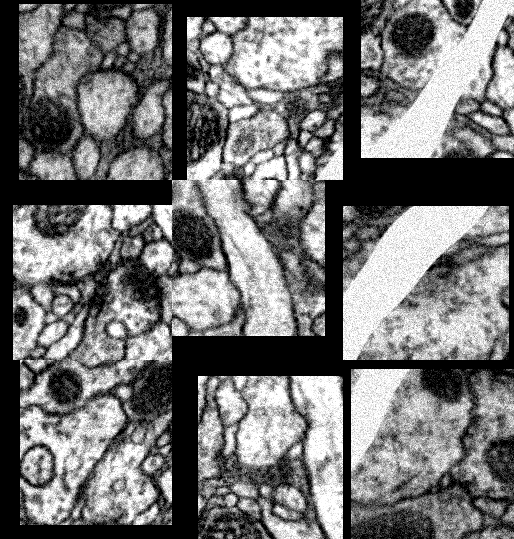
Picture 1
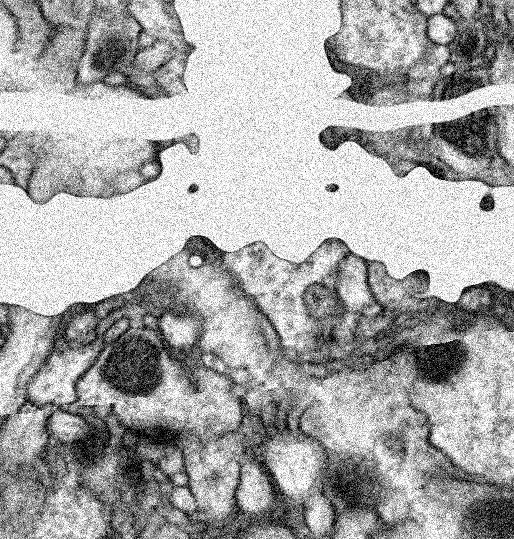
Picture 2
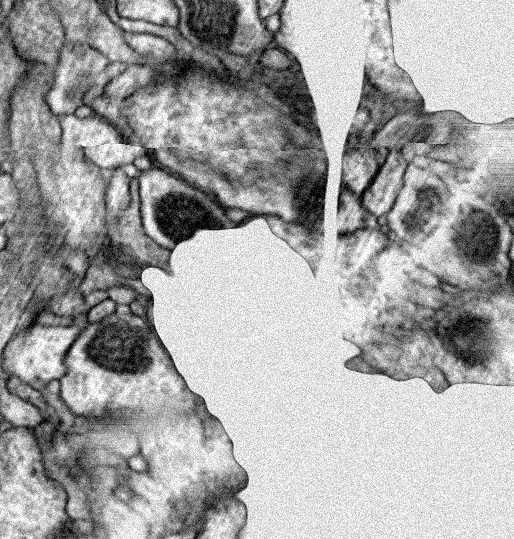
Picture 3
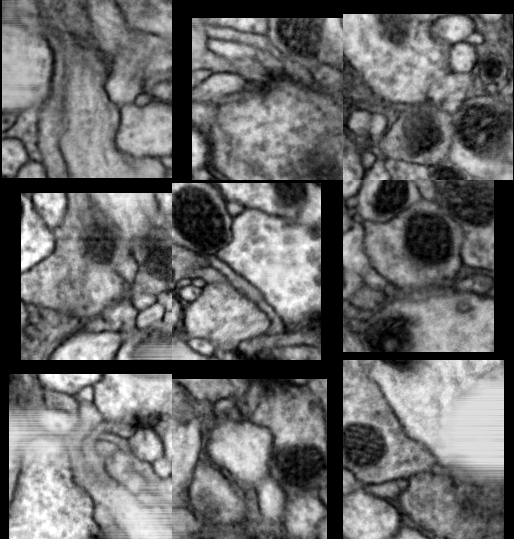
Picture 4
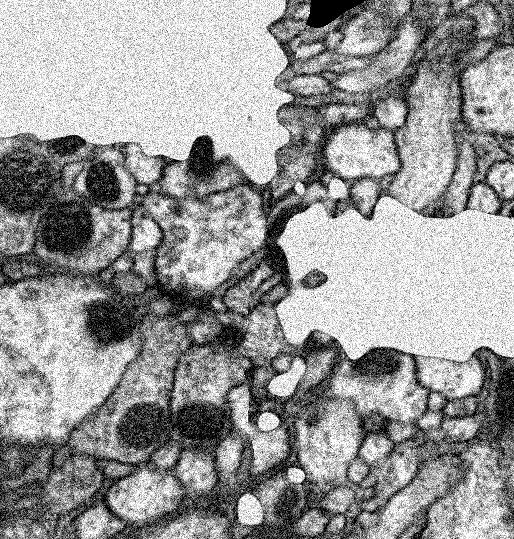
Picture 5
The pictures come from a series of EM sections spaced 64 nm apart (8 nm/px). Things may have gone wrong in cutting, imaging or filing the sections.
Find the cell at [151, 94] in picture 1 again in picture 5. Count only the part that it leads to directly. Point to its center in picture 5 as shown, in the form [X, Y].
[279, 501]

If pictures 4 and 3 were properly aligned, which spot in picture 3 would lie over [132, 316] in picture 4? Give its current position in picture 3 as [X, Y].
[84, 311]

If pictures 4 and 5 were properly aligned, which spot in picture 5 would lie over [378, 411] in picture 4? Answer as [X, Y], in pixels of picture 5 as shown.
[126, 391]

